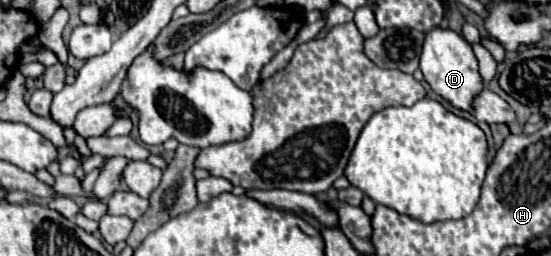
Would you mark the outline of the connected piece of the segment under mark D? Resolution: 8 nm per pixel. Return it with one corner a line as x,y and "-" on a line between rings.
436,27
426,33
424,51
420,57
420,69
422,69
428,85
444,101
448,101
452,107
456,107
460,111
470,111
470,101
474,101
474,97
478,97
478,93
482,93
482,89
484,89
484,81
478,71
478,59
474,55
470,43
464,41
458,33
454,33
450,29

